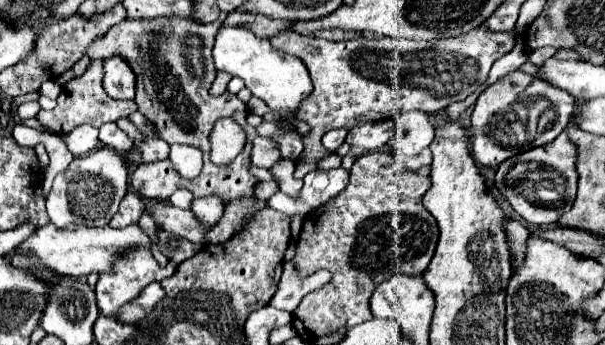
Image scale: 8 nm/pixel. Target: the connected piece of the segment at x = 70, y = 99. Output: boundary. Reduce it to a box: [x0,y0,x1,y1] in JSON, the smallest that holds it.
[37,61,137,133]

